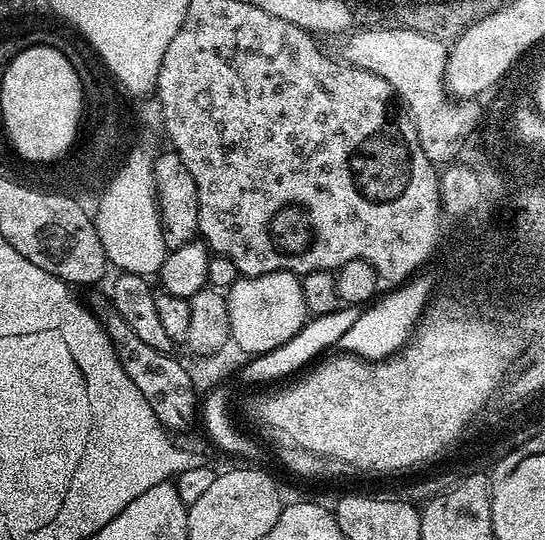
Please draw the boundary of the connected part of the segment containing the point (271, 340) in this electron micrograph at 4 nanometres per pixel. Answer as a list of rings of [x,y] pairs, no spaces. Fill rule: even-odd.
[[[291,270],[268,272],[264,276],[235,277],[229,290],[225,291],[228,304],[230,338],[251,356],[272,352],[288,340],[292,340],[308,321],[304,304],[302,280]]]

